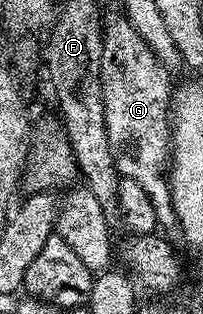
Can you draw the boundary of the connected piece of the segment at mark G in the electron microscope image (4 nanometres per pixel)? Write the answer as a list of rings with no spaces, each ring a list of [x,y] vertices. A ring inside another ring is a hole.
[[[120,20],[106,24],[101,38],[101,86],[107,139],[117,160],[118,174],[135,179],[147,191],[160,232],[169,242],[177,243],[182,240],[181,224],[175,215],[167,176],[171,160],[171,98],[175,92],[174,86],[169,86],[171,73],[155,59],[155,51],[147,47],[143,35],[131,27],[129,20]]]

